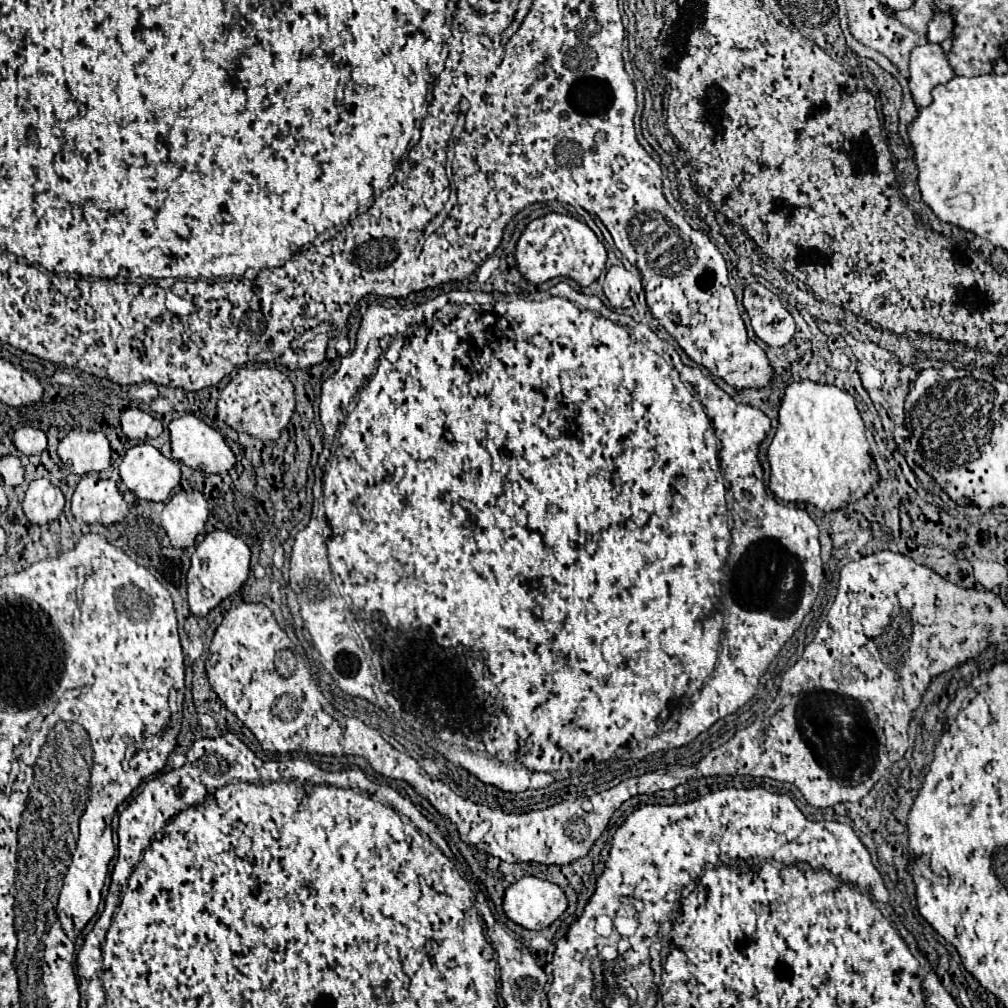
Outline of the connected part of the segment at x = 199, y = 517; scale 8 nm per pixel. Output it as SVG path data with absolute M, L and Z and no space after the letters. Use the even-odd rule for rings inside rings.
M197 490L175 494L161 512L161 526L173 548L189 548L207 522L207 500Z

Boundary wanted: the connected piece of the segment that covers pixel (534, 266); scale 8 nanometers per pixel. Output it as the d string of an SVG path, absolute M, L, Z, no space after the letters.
M551 212L531 220L525 226L515 246L515 260L517 260L517 270L523 274L527 282L543 284L551 278L565 276L581 286L589 286L603 272L607 250L585 222L567 214Z

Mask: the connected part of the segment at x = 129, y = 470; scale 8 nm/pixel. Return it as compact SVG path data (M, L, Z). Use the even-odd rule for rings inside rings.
M137 444L125 452L119 464L121 482L141 500L165 502L179 484L181 470L151 444Z

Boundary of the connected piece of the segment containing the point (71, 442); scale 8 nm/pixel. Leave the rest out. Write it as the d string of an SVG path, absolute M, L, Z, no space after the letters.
M71 430L59 442L57 454L71 474L103 472L111 464L111 446L103 432Z

